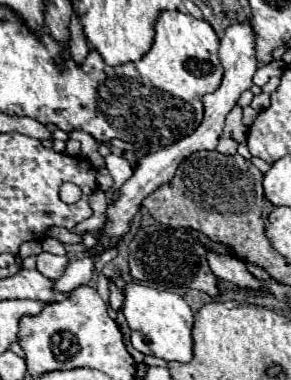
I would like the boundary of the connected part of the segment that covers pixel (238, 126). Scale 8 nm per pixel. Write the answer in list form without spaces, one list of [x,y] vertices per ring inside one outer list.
[[[237,104],[237,106],[229,112],[229,116],[227,116],[227,120],[225,120],[223,136],[229,136],[229,138],[233,138],[233,140],[237,140],[237,142],[245,142],[245,138],[247,138],[247,126],[243,126],[241,118],[243,118],[243,108]]]

